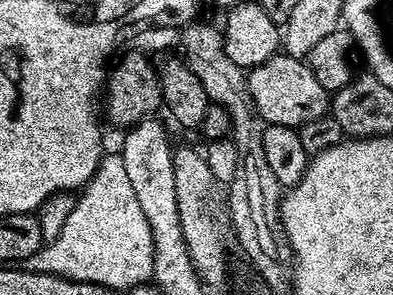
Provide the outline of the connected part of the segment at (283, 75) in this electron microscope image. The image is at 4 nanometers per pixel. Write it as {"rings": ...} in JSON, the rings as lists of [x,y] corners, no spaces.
{"rings":[[[284,51],[278,52],[276,57],[269,57],[263,63],[259,63],[254,69],[248,70],[249,90],[251,99],[255,99],[255,107],[266,125],[291,125],[300,127],[311,123],[315,119],[326,116],[331,109],[331,93],[315,79],[315,75],[309,70],[308,64],[300,57],[288,57]]]}

